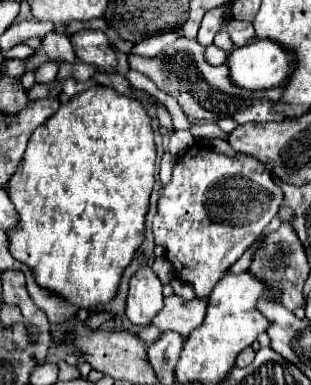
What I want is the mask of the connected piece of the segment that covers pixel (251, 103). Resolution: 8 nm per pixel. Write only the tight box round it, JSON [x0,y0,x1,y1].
[129,38,287,124]

